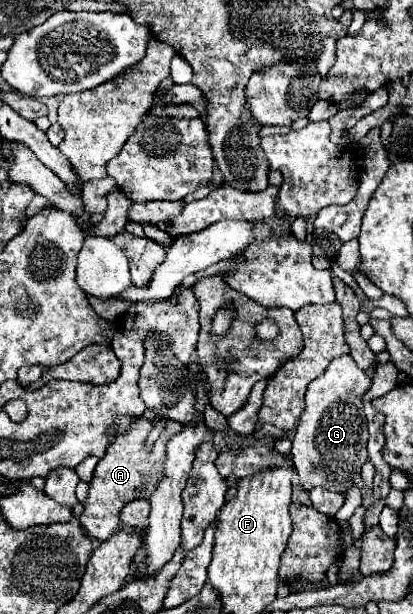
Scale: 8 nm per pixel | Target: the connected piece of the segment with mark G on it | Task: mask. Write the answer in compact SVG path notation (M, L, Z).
M350 354L334 360L326 372L310 382L306 406L292 440L292 462L302 490L310 492L312 488L322 486L330 492L346 494L356 484L362 466L368 460L368 422L362 410L362 396L370 384L370 374L358 368Z

